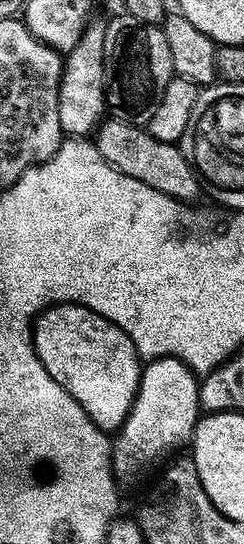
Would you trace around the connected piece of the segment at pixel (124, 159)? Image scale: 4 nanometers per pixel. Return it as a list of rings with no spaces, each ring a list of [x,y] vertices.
[[[109,116],[95,131],[95,145],[99,156],[103,156],[107,164],[135,180],[143,180],[143,184],[155,188],[155,192],[163,192],[188,203],[194,201],[193,197],[197,193],[202,193],[203,187],[193,170],[193,165],[185,159],[180,145],[155,140],[155,136],[151,136],[148,129]]]

